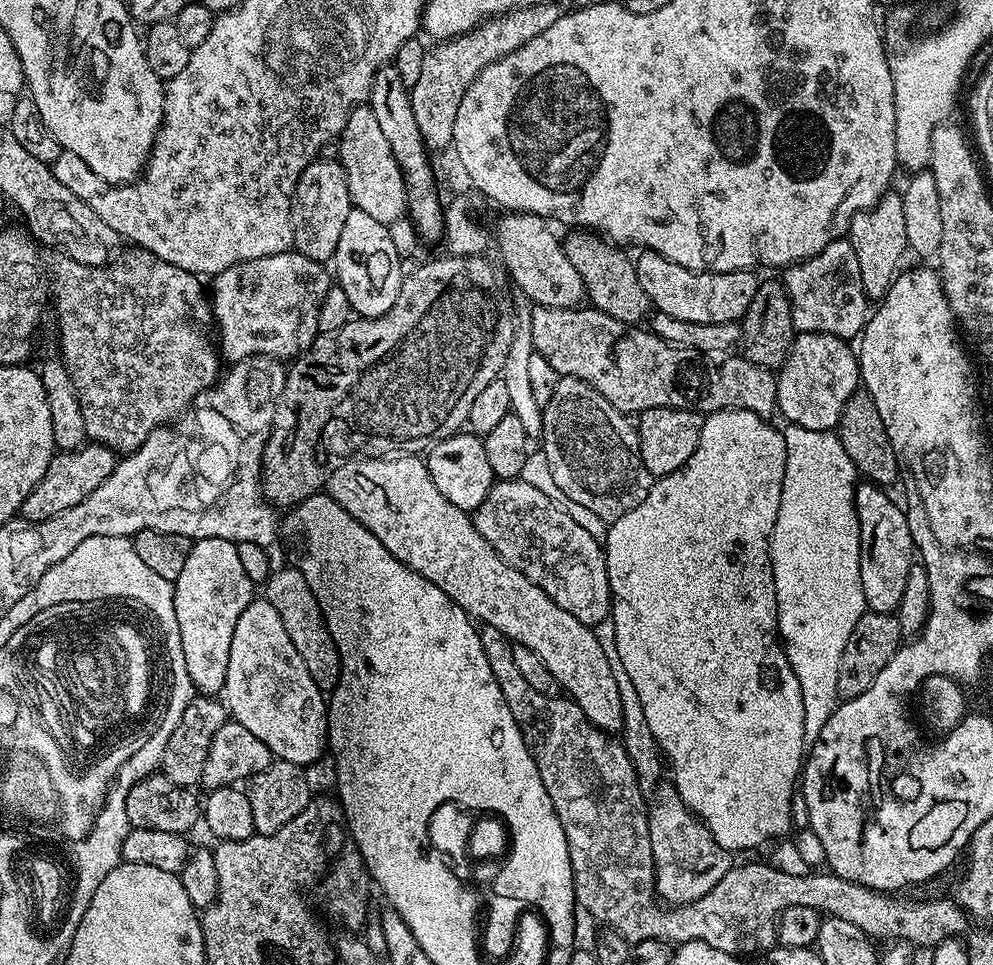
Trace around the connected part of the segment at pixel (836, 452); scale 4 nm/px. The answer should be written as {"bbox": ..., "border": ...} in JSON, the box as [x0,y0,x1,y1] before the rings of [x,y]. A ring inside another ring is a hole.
{"bbox":[770,424,866,741],"border":[[[788,424],[783,429],[786,442],[786,470],[782,478],[782,502],[774,522],[770,541],[770,558],[776,587],[776,621],[784,653],[802,686],[802,710],[806,718],[805,741],[818,738],[830,714],[841,703],[838,694],[838,662],[850,642],[850,633],[866,611],[860,569],[860,519],[856,513],[858,473],[850,454],[835,431],[806,430],[806,426]]]}

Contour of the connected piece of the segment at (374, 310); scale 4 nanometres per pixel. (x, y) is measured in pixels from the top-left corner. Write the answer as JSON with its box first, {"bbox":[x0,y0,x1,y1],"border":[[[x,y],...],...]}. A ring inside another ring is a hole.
{"bbox":[334,207,402,318],"border":[[[352,207],[350,215],[342,226],[342,234],[338,238],[338,250],[334,257],[336,272],[334,268],[334,280],[341,290],[350,298],[350,306],[357,317],[367,318],[369,316],[381,316],[394,306],[394,298],[398,298],[398,290],[402,279],[400,272],[400,252],[396,249],[396,240],[392,237],[393,229],[389,225],[378,222],[366,210]]]}

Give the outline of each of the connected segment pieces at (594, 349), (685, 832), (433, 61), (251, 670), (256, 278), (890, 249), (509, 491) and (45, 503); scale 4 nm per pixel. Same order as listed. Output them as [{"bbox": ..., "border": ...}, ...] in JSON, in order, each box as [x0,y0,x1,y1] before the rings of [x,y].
[{"bbox":[530,306,777,418],"border":[[[591,306],[574,308],[532,308],[530,334],[534,338],[535,355],[546,358],[559,376],[573,376],[586,382],[610,406],[625,414],[639,414],[655,408],[691,408],[694,412],[707,414],[721,412],[724,408],[745,408],[765,418],[777,411],[776,377],[771,371],[754,362],[745,360],[743,355],[728,354],[715,364],[697,348],[684,348],[680,344],[669,344],[651,330],[640,326],[629,326],[610,318],[610,314],[600,312]]]},{"bbox":[648,782,734,906],"border":[[[661,782],[650,793],[648,804],[648,825],[650,826],[650,850],[654,854],[654,866],[656,867],[656,895],[665,905],[679,906],[681,904],[693,904],[698,898],[710,894],[714,886],[734,866],[733,853],[727,852],[710,834],[710,830],[700,819],[682,802],[675,784]]]},{"bbox":[410,2,565,149],"border":[[[538,2],[529,8],[516,8],[502,16],[494,16],[477,28],[471,28],[469,32],[432,46],[436,48],[429,47],[422,58],[422,71],[418,82],[414,82],[410,89],[414,119],[418,122],[418,130],[422,132],[427,148],[447,149],[451,145],[454,118],[458,118],[458,106],[462,106],[466,90],[470,90],[470,86],[486,66],[526,46],[526,42],[530,42],[530,38],[538,38],[542,30],[550,30],[550,26],[554,26],[554,22],[558,22],[558,18],[562,18],[564,13],[565,9],[556,4]]]},{"bbox":[222,598,328,766],"border":[[[267,598],[252,599],[242,610],[238,626],[234,626],[222,700],[231,719],[266,742],[275,759],[307,766],[325,755],[328,734],[325,693],[314,682],[310,670],[306,670],[298,646],[290,642],[278,610],[270,606]]]},{"bbox":[210,250,330,362],"border":[[[289,250],[282,254],[270,254],[266,258],[243,260],[241,264],[230,266],[211,277],[210,316],[214,324],[216,320],[216,332],[220,335],[218,348],[223,359],[235,362],[248,356],[269,356],[281,362],[291,362],[301,356],[318,335],[318,310],[330,287],[330,272],[324,268],[327,267],[321,261]]]},{"bbox":[846,190,909,301],"border":[[[889,190],[873,208],[856,212],[846,236],[854,246],[854,255],[858,258],[858,266],[862,269],[862,290],[866,290],[869,301],[883,301],[884,295],[896,281],[898,269],[901,267],[900,259],[903,258],[904,252],[909,251],[901,193]]]},{"bbox":[474,480,611,628],"border":[[[496,480],[482,506],[476,508],[474,519],[478,534],[482,534],[482,538],[486,538],[490,546],[494,546],[496,553],[507,564],[514,566],[514,570],[530,578],[560,609],[573,614],[574,618],[591,628],[611,615],[609,576],[601,541],[582,530],[567,507],[546,498],[542,490],[530,486],[525,480]]]},{"bbox":[18,442,117,522],"border":[[[85,442],[72,452],[57,451],[52,457],[50,466],[46,466],[46,474],[42,474],[42,482],[30,490],[26,502],[22,502],[18,513],[19,519],[30,522],[42,522],[46,518],[54,518],[54,514],[62,514],[62,510],[70,510],[70,506],[78,506],[82,498],[94,494],[106,478],[116,468],[117,453],[112,452],[104,444]]]}]

